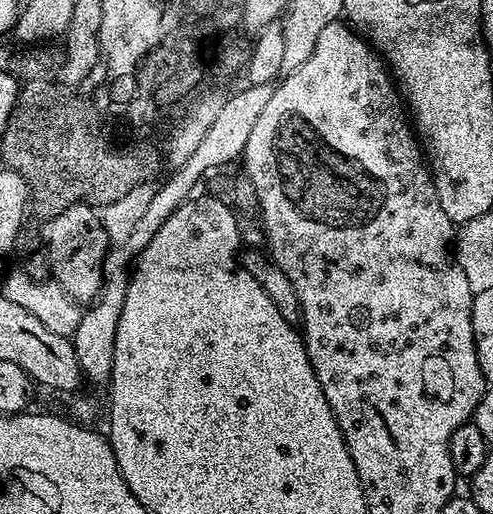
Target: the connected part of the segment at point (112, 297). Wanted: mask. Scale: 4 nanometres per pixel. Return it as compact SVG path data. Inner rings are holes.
M250 83L243 91L226 95L224 105L220 105L220 113L212 120L212 126L208 133L204 133L204 141L175 171L174 176L163 185L159 191L155 190L150 196L150 204L144 214L136 223L128 240L124 244L113 244L106 253L102 263L102 285L98 291L96 302L89 304L83 311L81 320L77 323L77 329L72 342L76 349L77 361L87 380L107 382L110 378L111 365L114 360L116 325L119 324L120 313L123 312L124 297L127 295L127 286L130 283L130 272L133 263L139 253L148 247L152 238L165 221L175 212L180 204L186 202L195 194L194 186L205 177L209 171L218 171L226 167L230 162L241 160L242 151L248 145L248 137L252 128L264 113L268 101L274 92L274 83L256 85Z

